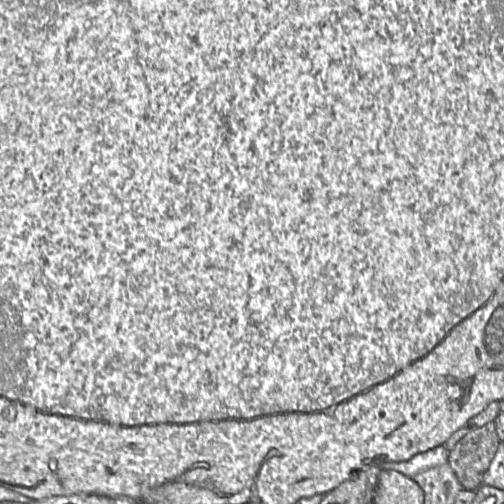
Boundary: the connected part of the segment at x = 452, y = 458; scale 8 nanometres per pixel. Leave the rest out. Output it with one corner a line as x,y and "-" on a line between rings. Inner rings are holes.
494,422
474,429
449,451
447,463
465,490
476,491
496,454
500,439

